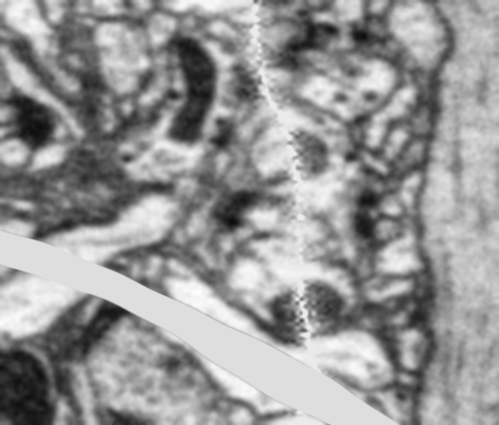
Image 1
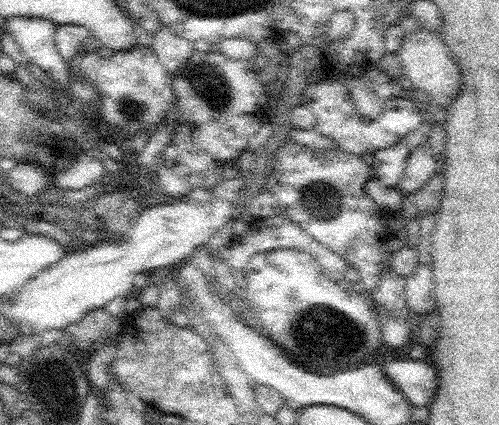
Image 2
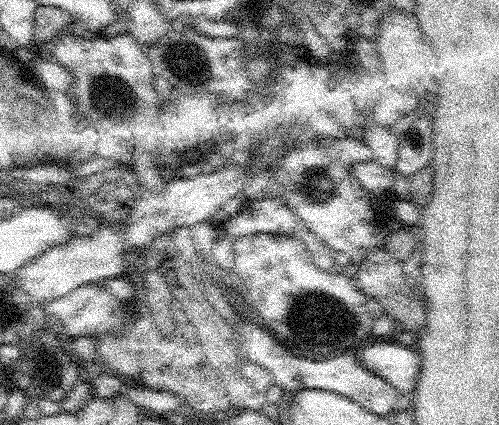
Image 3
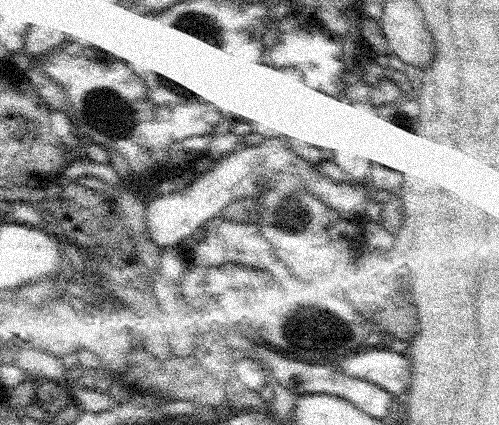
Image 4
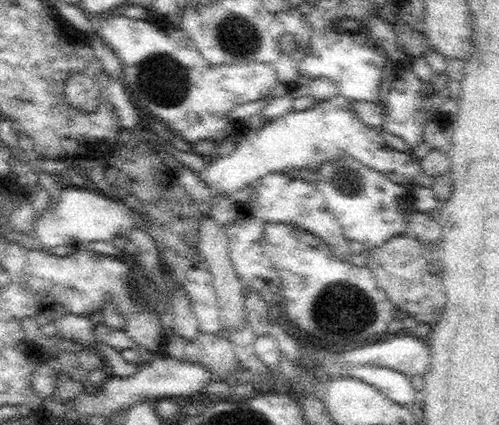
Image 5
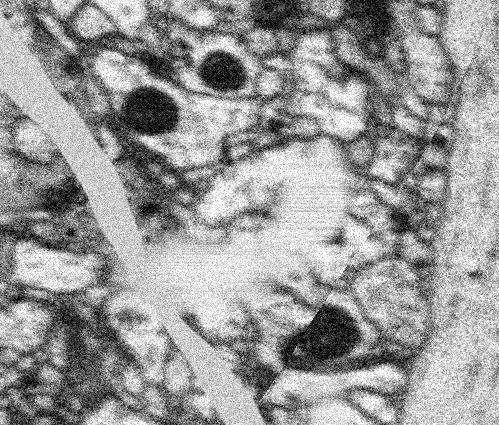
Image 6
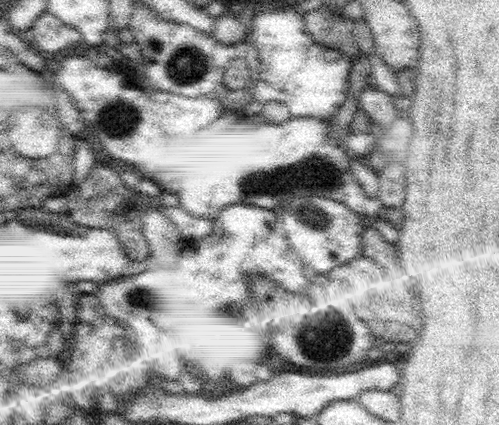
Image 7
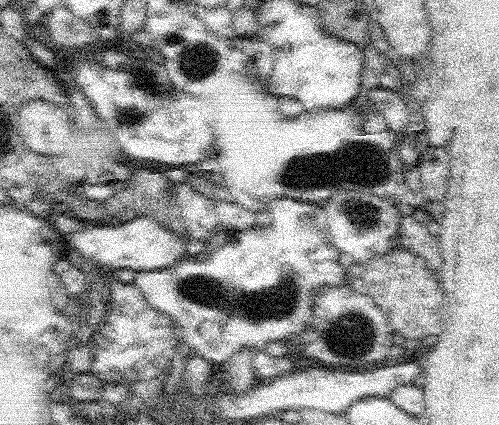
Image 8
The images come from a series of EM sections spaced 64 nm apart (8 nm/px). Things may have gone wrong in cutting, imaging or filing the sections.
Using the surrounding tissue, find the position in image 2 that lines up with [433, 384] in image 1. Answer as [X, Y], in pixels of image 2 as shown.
[454, 417]

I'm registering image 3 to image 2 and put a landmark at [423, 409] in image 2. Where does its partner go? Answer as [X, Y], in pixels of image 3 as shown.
[414, 394]

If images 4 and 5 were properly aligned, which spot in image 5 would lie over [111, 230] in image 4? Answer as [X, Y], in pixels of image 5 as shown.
[163, 191]

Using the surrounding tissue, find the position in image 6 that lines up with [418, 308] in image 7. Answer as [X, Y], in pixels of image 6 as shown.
[425, 313]

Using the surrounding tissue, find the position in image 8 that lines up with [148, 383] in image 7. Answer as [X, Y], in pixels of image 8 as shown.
[174, 379]

